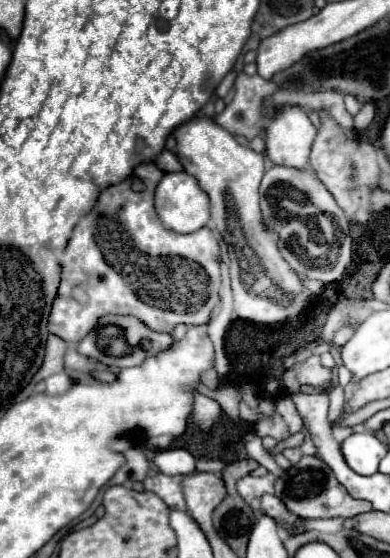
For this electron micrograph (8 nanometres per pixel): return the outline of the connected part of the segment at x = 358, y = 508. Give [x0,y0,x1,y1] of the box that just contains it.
[275,456,371,518]

